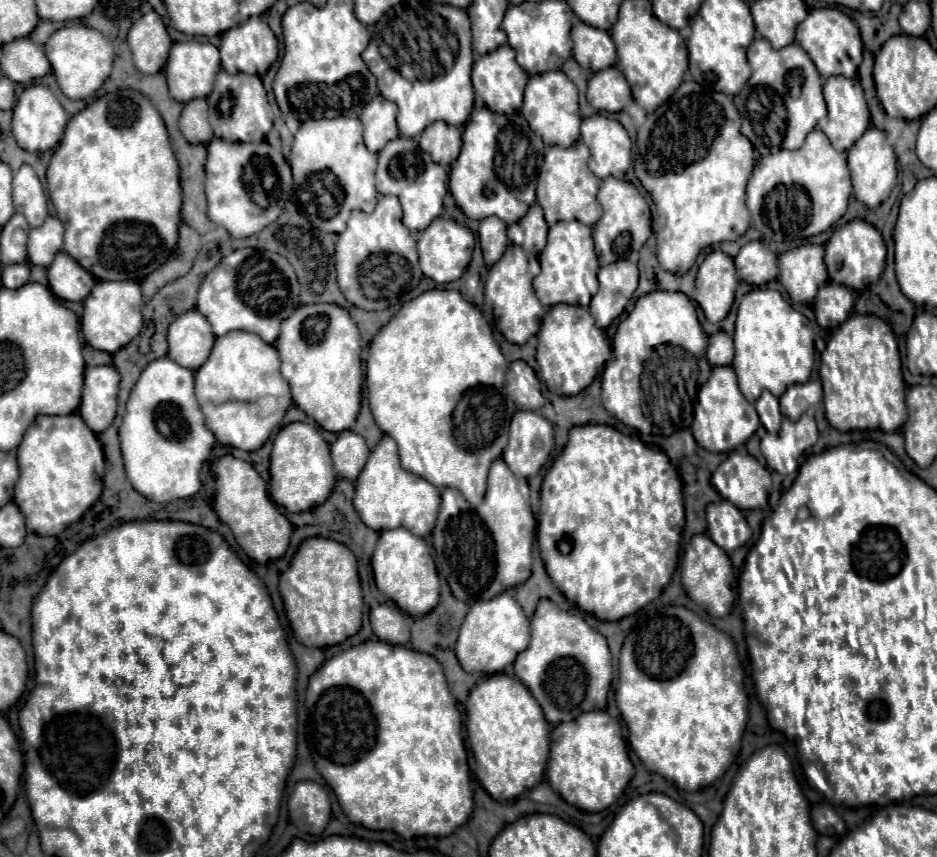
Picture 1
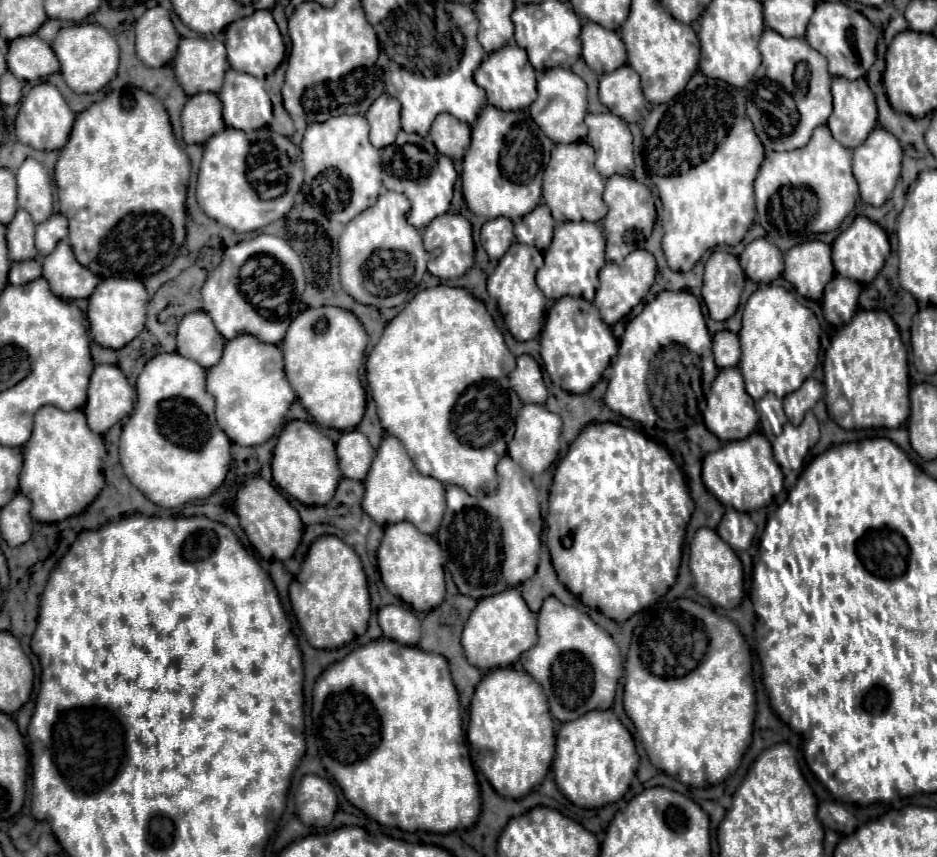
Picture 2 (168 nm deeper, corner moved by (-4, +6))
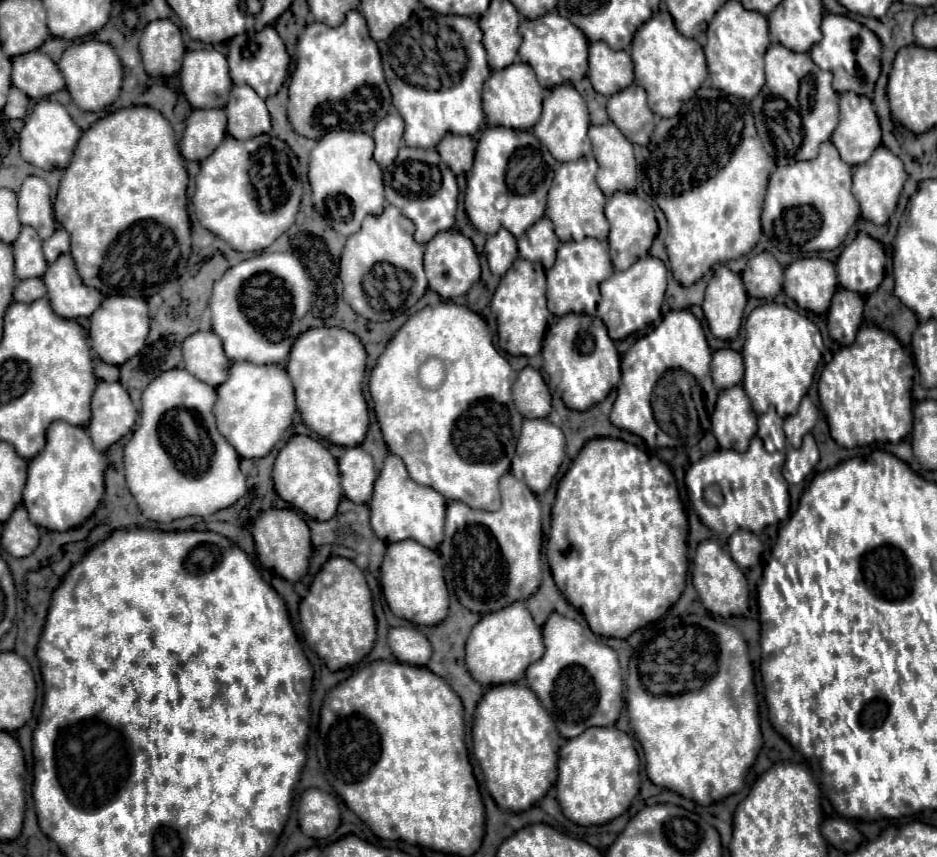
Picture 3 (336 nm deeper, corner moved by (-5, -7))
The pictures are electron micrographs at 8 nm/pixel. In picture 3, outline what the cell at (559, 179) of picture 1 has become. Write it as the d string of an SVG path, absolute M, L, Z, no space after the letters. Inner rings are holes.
M593 157L561 163L561 167L555 171L555 179L551 181L547 197L545 215L553 221L555 235L559 235L561 241L583 241L585 237L593 237L599 241L607 239L609 223L603 213L605 195L597 187L595 175L597 175L597 161Z

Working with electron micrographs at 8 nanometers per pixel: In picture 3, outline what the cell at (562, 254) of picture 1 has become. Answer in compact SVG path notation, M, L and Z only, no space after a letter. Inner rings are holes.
M583 239L583 241L567 241L561 243L557 251L555 265L547 271L547 307L553 315L565 313L585 313L595 315L595 307L599 301L599 283L613 273L613 265L609 259L607 241L599 239Z

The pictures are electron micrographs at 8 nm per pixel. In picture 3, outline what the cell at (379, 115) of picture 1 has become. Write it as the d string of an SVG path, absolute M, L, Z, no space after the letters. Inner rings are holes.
M387 113L373 129L375 159L395 159L403 145L403 119L399 113Z

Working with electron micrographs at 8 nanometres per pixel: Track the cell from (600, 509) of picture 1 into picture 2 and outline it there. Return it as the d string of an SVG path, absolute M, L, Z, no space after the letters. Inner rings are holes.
M588 424L570 444L568 454L558 464L550 486L546 540L552 566L560 582L586 606L600 610L614 622L624 622L632 614L652 606L676 582L692 510L694 502L690 498L685 476L664 446L620 424Z

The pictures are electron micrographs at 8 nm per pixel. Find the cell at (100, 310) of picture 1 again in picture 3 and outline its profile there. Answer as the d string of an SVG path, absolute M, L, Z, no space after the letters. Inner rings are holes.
M111 295L103 299L103 303L95 309L95 313L89 319L91 319L91 327L89 327L91 347L105 363L123 365L127 359L131 359L143 349L149 333L149 311L145 299Z

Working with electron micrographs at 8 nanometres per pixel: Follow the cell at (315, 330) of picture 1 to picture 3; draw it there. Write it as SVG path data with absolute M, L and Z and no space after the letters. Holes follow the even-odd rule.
M313 327L293 343L287 373L295 387L297 409L303 423L321 439L341 447L355 447L363 441L369 427L367 403L361 391L365 365L367 355L363 343L357 335L341 327Z

